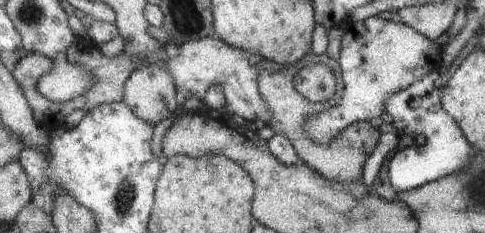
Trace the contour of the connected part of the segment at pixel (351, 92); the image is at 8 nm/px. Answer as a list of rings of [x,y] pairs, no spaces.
[[[373,16],[364,21],[351,22],[350,29],[341,40],[338,62],[346,84],[343,100],[331,110],[325,110],[314,119],[314,129],[309,138],[317,144],[329,146],[351,124],[373,120],[385,114],[385,102],[389,96],[413,86],[425,76],[433,74],[441,65],[441,50],[427,36],[397,18],[385,20]]]

